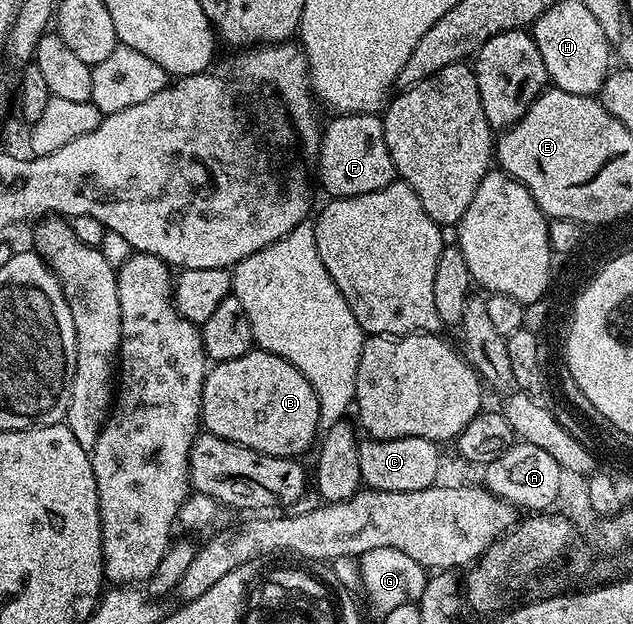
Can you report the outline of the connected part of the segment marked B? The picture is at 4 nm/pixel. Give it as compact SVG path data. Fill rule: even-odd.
M254 348L246 352L246 356L238 356L238 360L215 363L205 373L200 401L200 421L207 433L227 442L254 448L254 452L262 452L275 458L296 458L308 449L313 449L322 426L322 415L318 396L310 380L306 380L306 376L302 376L302 372L294 368L294 364L282 360L282 356Z

